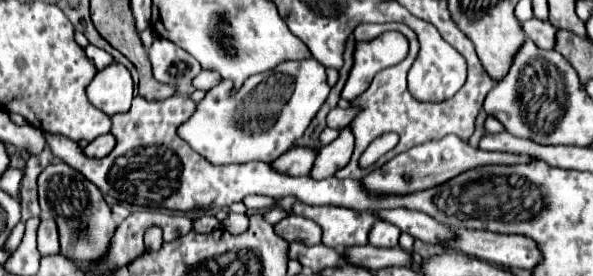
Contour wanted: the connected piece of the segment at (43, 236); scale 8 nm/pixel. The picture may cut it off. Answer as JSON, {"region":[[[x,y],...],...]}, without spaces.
{"region":[[[43,216],[41,218],[41,226],[39,226],[39,232],[37,232],[37,250],[39,250],[41,256],[59,254],[57,224],[49,216]]]}

